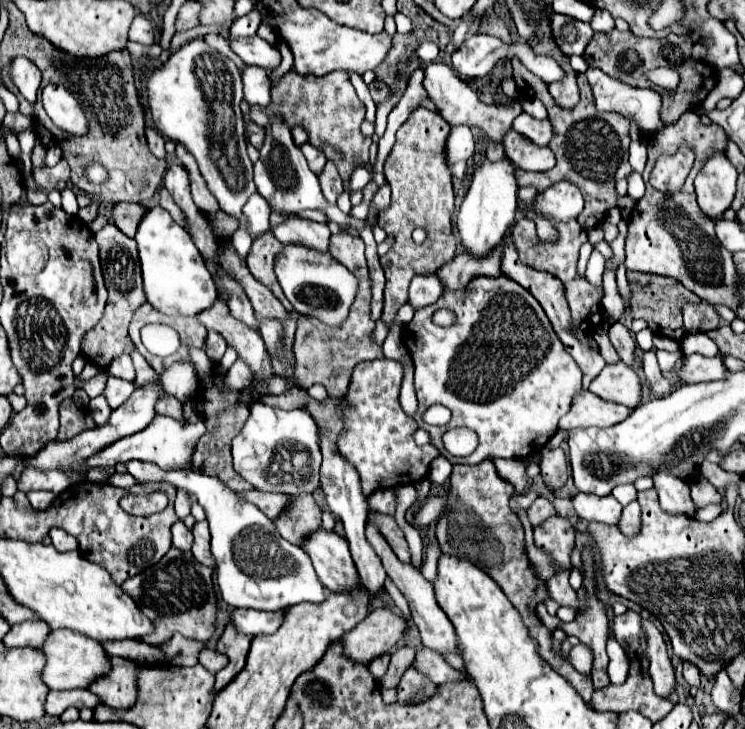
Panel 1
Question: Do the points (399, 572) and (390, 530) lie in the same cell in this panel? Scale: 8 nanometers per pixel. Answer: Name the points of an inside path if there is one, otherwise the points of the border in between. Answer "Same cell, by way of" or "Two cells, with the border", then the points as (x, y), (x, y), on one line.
Two cells, with the border (367, 521), (376, 526), (394, 551), (394, 554), (402, 562), (411, 563)

